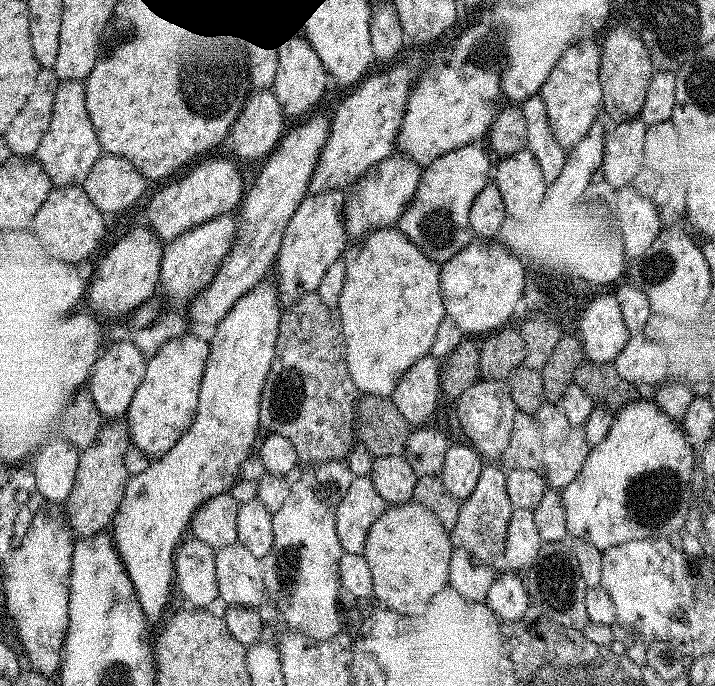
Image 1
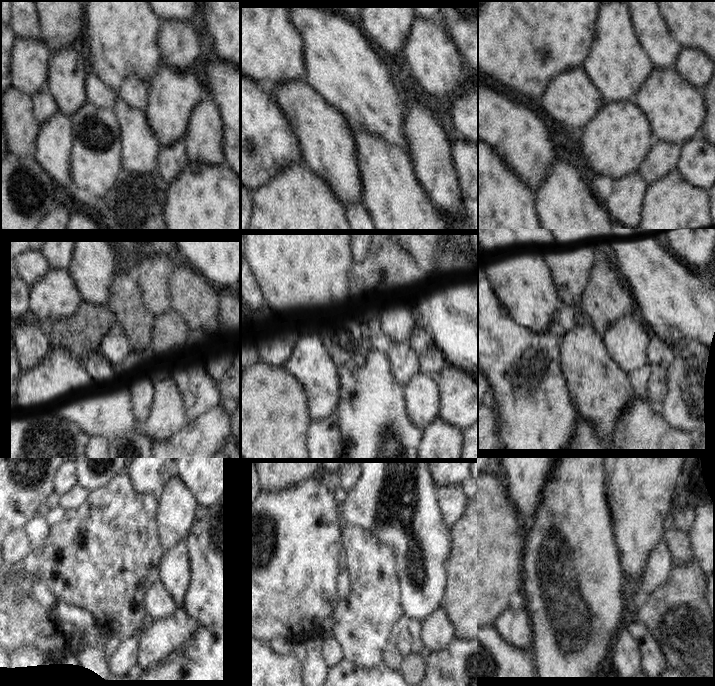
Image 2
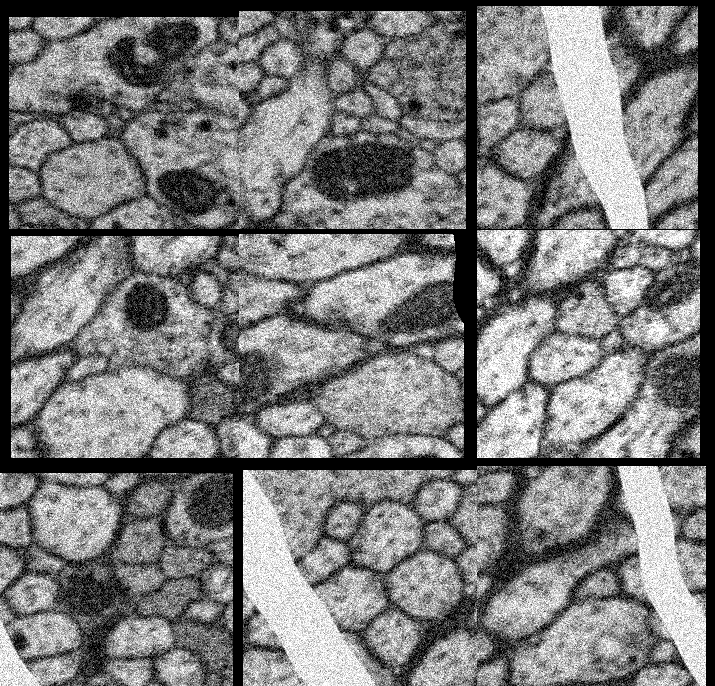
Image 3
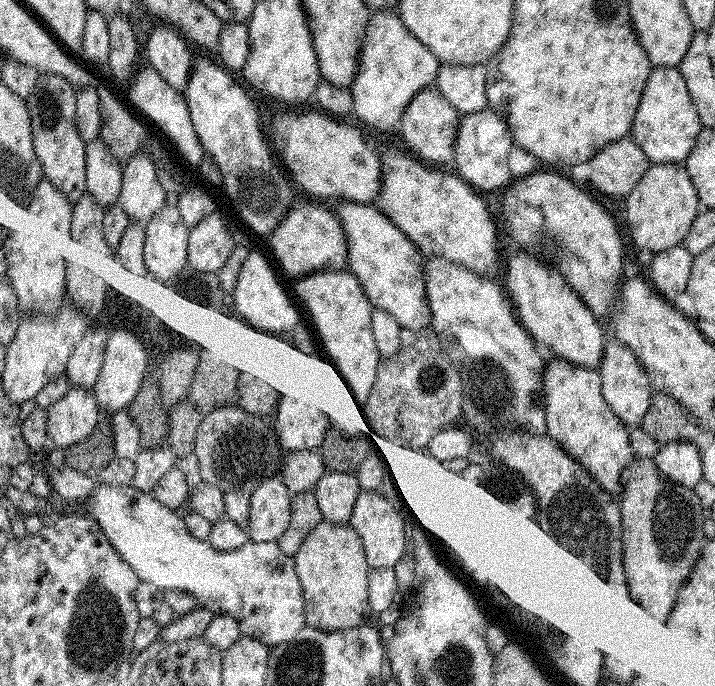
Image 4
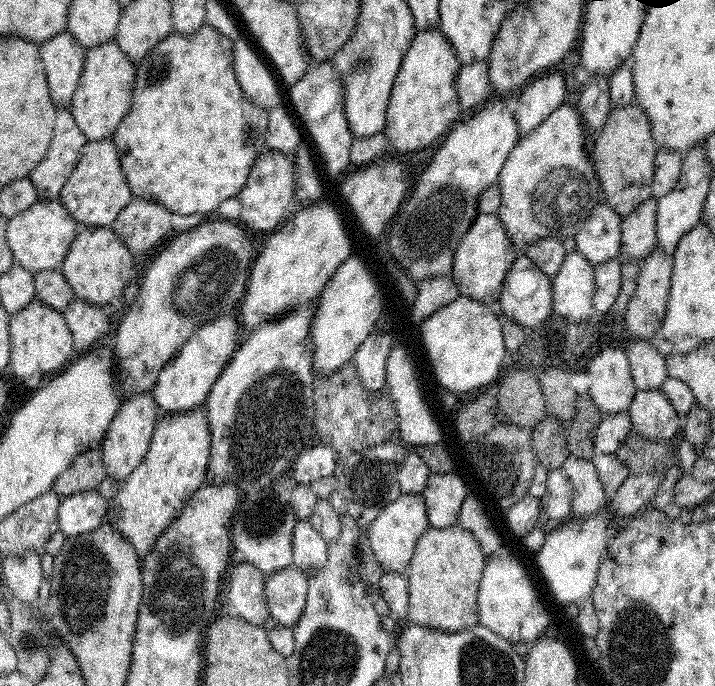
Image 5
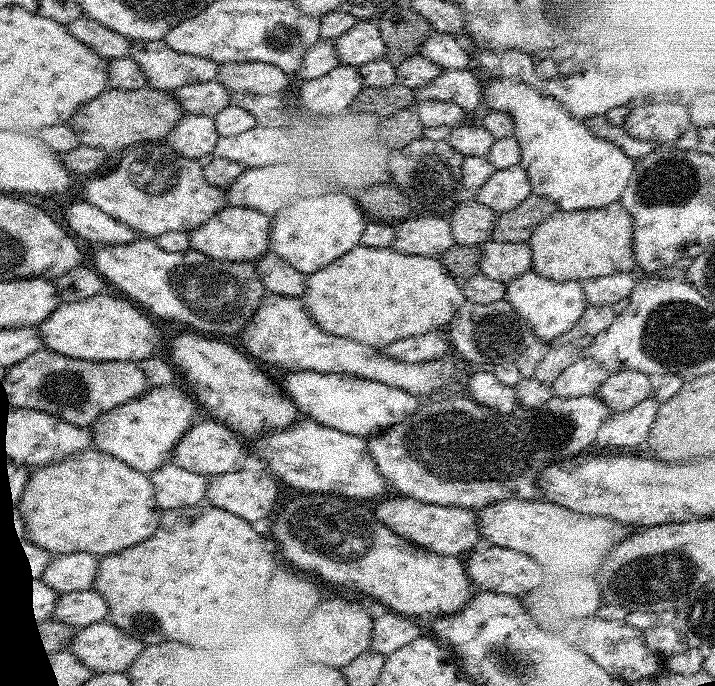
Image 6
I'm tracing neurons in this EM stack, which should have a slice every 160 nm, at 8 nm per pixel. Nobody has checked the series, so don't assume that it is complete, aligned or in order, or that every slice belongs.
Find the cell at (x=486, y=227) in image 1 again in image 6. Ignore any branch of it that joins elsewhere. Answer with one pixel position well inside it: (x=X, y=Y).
(x=278, y=275)

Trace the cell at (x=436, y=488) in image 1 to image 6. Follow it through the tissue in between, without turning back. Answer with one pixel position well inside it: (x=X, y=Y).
(x=513, y=225)

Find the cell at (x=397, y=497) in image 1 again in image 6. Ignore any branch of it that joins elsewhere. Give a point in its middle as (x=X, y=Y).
(x=503, y=261)

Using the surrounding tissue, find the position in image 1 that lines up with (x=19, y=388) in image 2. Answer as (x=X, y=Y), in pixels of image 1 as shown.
(x=672, y=457)

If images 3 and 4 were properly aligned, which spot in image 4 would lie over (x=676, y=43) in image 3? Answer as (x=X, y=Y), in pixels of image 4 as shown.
(x=492, y=211)

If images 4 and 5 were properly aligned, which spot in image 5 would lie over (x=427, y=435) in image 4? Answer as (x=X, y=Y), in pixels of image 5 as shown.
(x=345, y=449)

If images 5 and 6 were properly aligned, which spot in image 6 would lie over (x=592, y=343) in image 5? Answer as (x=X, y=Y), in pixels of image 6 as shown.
(x=288, y=111)

